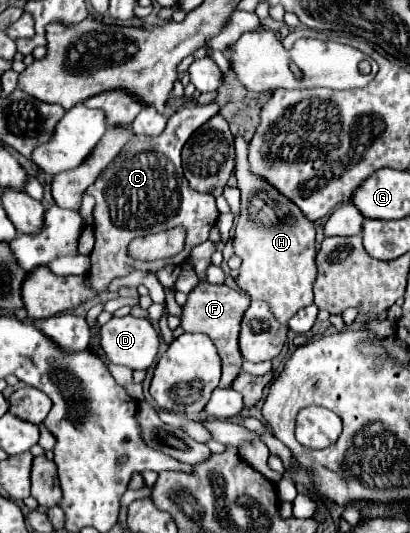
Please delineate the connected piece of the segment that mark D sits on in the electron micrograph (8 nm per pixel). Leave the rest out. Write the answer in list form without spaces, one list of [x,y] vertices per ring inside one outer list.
[[[113,317],[101,327],[101,345],[109,361],[129,369],[149,369],[159,351],[159,333],[149,319]]]

